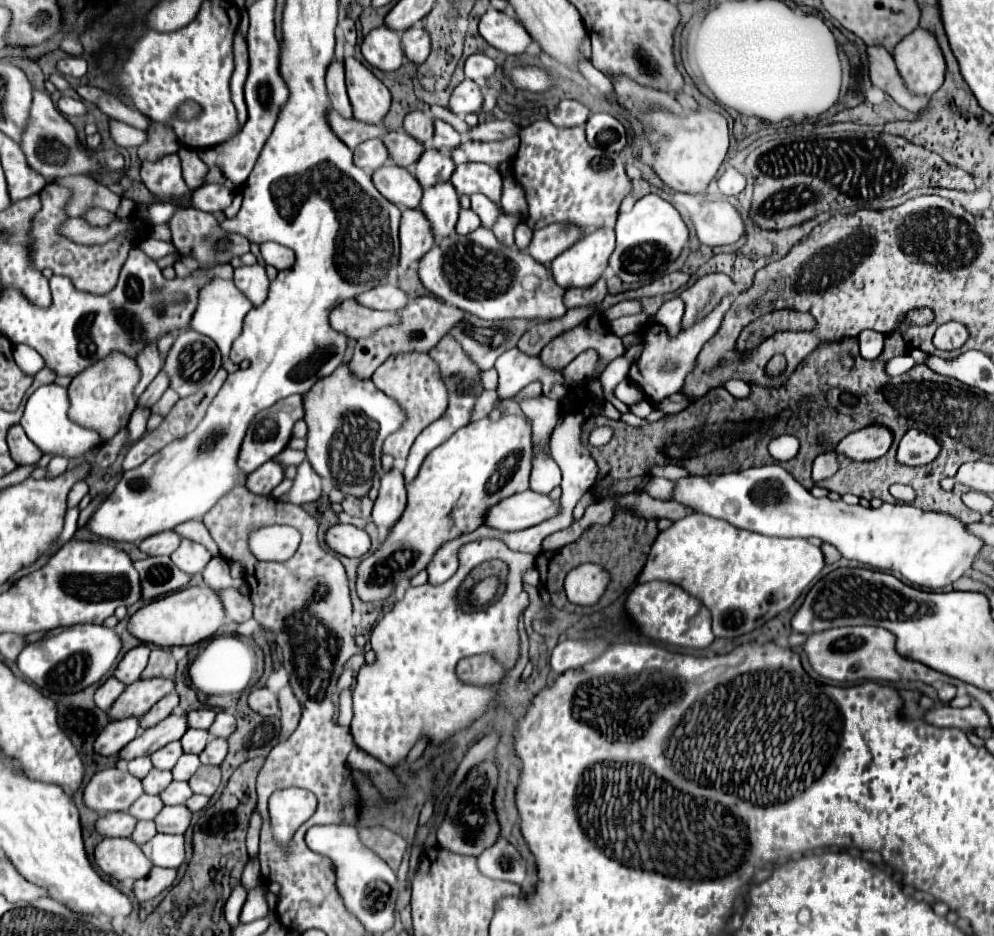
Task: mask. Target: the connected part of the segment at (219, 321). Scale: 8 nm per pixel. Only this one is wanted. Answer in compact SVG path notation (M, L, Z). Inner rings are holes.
M215 278L215 280L207 282L207 286L201 288L197 300L199 302L197 302L197 308L195 308L193 318L191 318L191 328L197 330L199 334L209 336L219 346L223 358L229 358L231 344L241 334L243 318L253 308L251 302L247 302L247 298L235 288L233 280L223 280L223 278Z

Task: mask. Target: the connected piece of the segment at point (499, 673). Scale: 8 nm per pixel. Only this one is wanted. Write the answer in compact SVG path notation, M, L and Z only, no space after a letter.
M469 656L457 664L457 676L471 684L493 684L503 678L505 670L491 656Z

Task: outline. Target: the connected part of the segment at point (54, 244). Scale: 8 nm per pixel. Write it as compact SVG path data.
M47 184L39 192L41 210L35 214L35 218L31 222L31 234L29 234L33 238L29 244L29 258L33 258L33 268L35 270L51 268L53 274L67 276L77 290L85 290L85 292L93 292L93 294L107 294L117 282L119 270L133 246L133 236L123 234L103 246L79 246L75 242L59 236L57 228L65 220L63 204L67 202L67 196L69 196L69 190L63 186L57 186L57 184Z

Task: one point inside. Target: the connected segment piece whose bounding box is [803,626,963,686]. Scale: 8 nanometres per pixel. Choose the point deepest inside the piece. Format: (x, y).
(853, 653)

